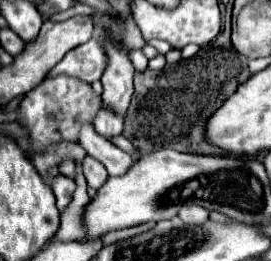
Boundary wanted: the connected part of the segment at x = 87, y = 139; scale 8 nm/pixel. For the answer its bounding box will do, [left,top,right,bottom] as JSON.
[79,125,131,175]

